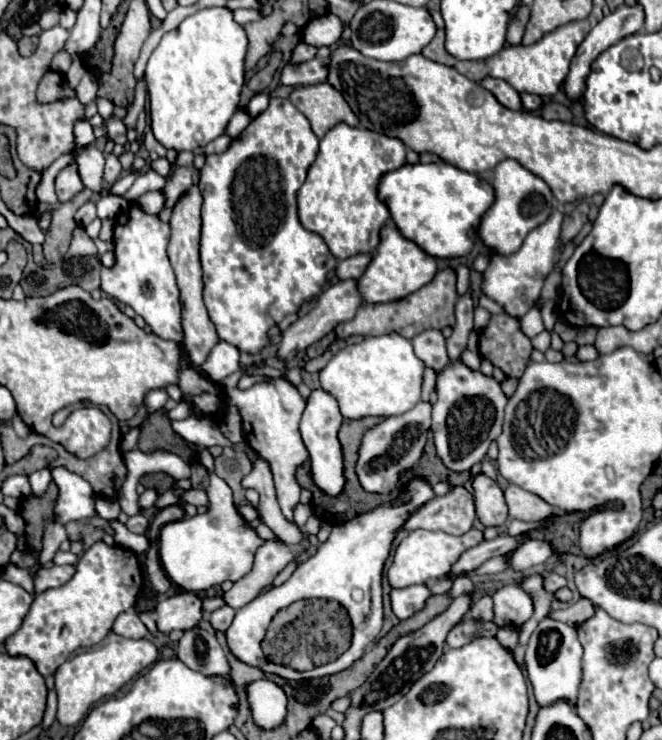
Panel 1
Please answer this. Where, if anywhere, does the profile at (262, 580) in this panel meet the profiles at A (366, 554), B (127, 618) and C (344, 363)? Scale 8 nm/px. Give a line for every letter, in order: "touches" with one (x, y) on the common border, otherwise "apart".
A: touches (253, 597)
B: apart
C: apart

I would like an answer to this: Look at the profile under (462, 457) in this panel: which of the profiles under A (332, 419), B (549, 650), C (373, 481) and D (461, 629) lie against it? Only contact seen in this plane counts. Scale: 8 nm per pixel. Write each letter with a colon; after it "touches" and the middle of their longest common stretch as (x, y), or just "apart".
A: apart
B: apart
C: touches (431, 416)
D: apart

